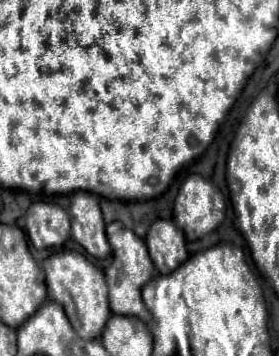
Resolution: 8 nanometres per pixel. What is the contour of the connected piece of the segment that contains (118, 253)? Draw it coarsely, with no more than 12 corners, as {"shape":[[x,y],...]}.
{"shape":[[119,221],[107,225],[113,261],[109,307],[149,323],[141,287],[155,267],[147,245]]}

